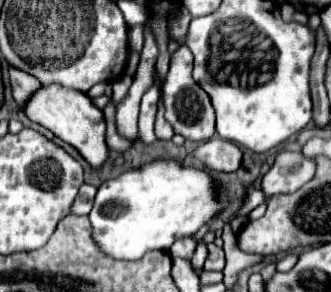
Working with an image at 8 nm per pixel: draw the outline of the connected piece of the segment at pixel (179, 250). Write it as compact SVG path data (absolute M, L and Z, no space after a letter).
M184 238L182 242L178 240L176 244L174 244L174 248L170 248L170 254L176 258L176 256L180 256L180 258L192 258L192 254L194 254L194 248L196 248L196 240L192 238L192 240L188 240L188 238Z

